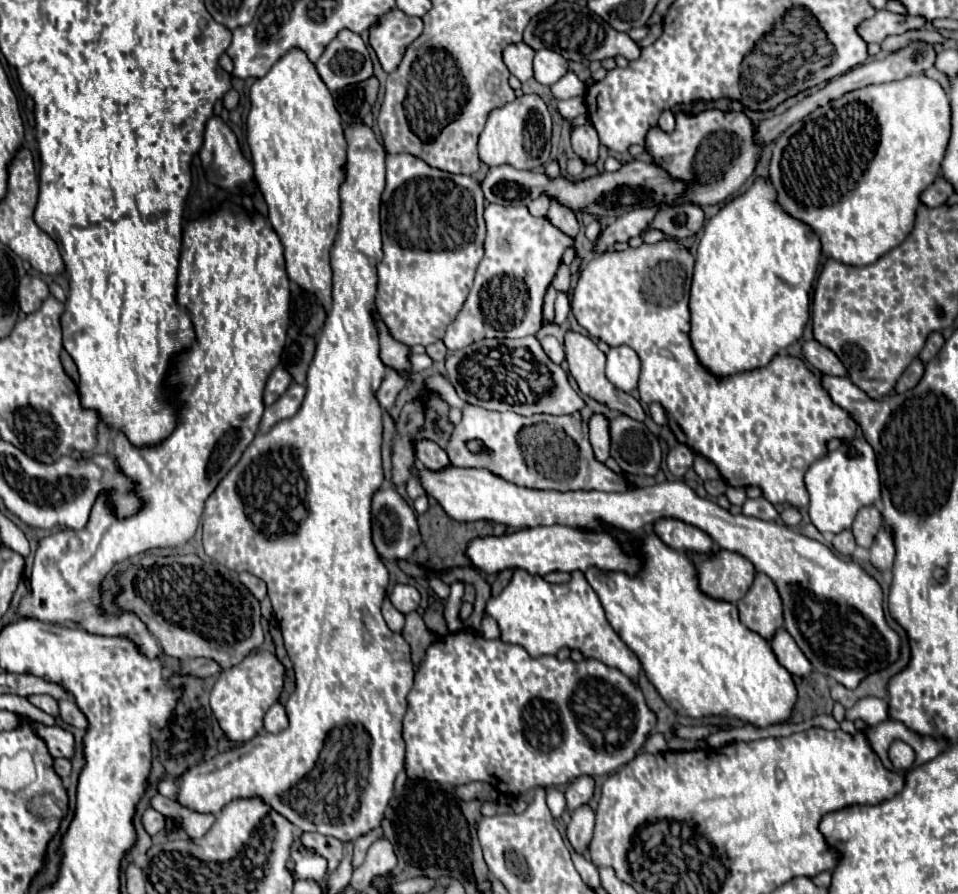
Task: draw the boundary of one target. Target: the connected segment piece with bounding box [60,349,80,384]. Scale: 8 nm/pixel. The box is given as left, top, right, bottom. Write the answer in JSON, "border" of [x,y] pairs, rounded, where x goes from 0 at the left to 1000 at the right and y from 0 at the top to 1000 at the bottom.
{"border":[[[65,390],[63,395],[63,400],[65,408],[69,415],[69,417],[75,423],[75,425],[81,430],[82,428],[82,417],[80,411],[74,400],[74,398],[70,395],[68,390]]]}

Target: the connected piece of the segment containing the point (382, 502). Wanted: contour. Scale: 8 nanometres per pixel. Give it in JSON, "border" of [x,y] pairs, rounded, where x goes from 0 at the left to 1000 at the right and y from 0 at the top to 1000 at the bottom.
{"border":[[[410,545],[391,551],[387,567],[387,583],[389,583],[389,607],[394,612],[394,619],[406,628],[427,625],[431,616],[439,610],[435,576]]]}

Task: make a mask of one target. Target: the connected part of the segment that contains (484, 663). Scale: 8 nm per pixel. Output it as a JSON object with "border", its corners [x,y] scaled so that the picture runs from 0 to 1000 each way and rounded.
{"border":[[[479,706],[479,708],[469,708],[462,715],[454,717],[448,726],[446,733],[439,742],[439,746],[433,753],[433,764],[427,775],[427,793],[421,804],[421,827],[425,833],[425,869],[427,871],[448,871],[456,876],[469,876],[469,878],[485,878],[492,874],[506,874],[513,876],[519,885],[544,891],[552,883],[558,880],[586,880],[594,874],[598,874],[604,867],[638,867],[646,858],[654,856],[665,840],[671,836],[677,818],[684,813],[686,800],[675,791],[675,784],[671,780],[671,773],[665,762],[654,760],[648,751],[642,751],[640,746],[634,746],[632,742],[625,742],[623,737],[606,737],[604,742],[590,737],[584,739],[581,735],[561,735],[556,737],[546,724],[535,721],[535,719],[525,719],[523,715],[504,715],[500,708],[494,706]]]}

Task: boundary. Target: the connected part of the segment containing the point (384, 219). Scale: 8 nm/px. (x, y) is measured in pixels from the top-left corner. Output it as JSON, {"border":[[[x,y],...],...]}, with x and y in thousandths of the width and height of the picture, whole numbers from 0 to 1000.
{"border":[[[404,171],[404,207],[398,218],[398,258],[400,258],[400,292],[394,296],[396,326],[394,348],[404,364],[408,377],[431,386],[450,386],[460,381],[467,364],[481,348],[492,323],[496,301],[504,290],[506,247],[504,247],[504,214],[500,202],[490,196],[469,196],[442,182],[429,171]]]}

